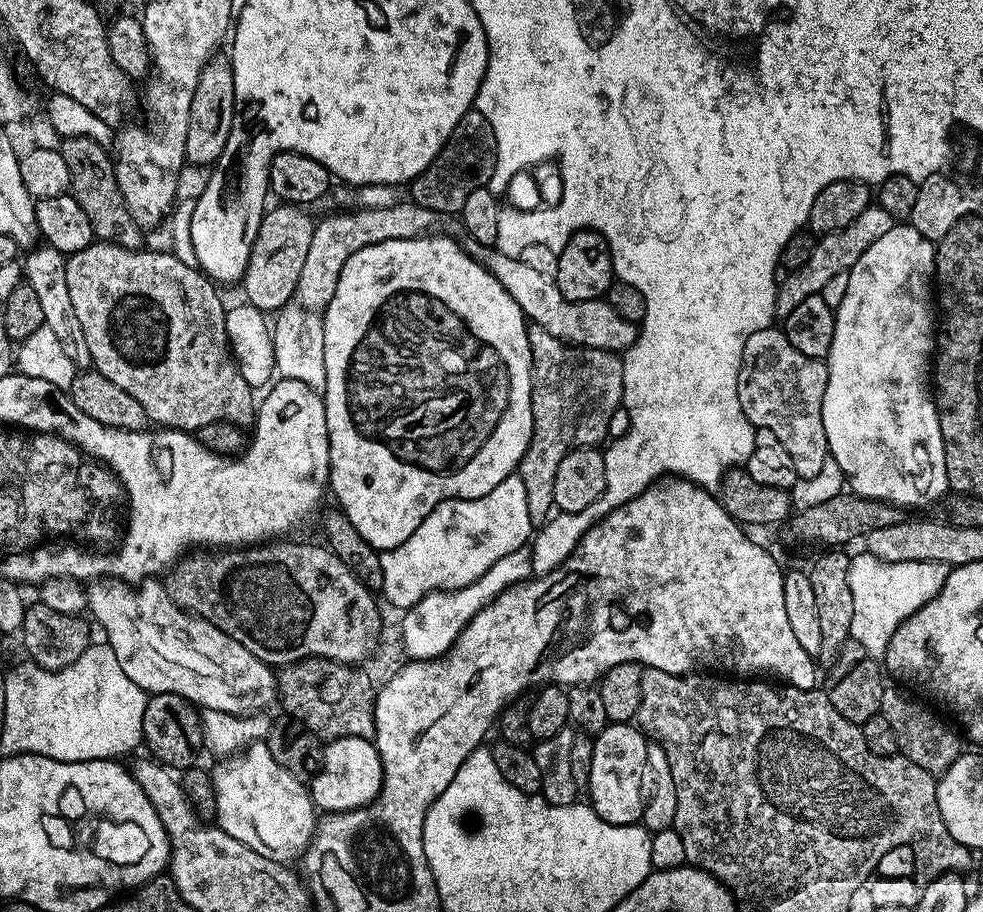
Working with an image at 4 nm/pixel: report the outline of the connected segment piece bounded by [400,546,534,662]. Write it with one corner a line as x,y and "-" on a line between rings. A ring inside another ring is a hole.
525,546
499,558
476,581
464,589
436,591
423,595
414,607
403,613
400,636
409,657
427,662
440,657
455,645
460,631
472,621
474,614
481,612
498,594
502,594
511,584
519,584
531,577
534,572
534,552

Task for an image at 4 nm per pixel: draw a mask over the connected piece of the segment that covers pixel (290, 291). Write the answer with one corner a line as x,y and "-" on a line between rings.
283,202
263,213
250,250
250,262
244,271
242,287
243,299
253,304
258,311
275,314
295,297
298,286
298,274
302,274
302,262
306,262
306,253
310,247
310,238
314,220
307,216
303,207

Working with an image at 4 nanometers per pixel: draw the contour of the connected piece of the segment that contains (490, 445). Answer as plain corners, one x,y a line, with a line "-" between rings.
429,234
409,240
387,240
378,242
374,246
364,246
362,250
358,250
358,254
352,254
350,258
346,258
346,262
342,266
342,274
338,278
338,287
334,289
334,298
330,298
327,308
322,312
324,318
324,365
326,366
326,382
322,389
322,395
326,410
326,430
328,431
327,483
330,485
331,495
333,492
337,502
340,503
339,511
344,513
349,522
358,530
358,534
365,539
365,542
381,553
390,551
406,542
422,524
423,519
434,510
436,504
444,500
476,500
490,494
498,486
498,482
502,482
519,469
520,460
526,454
528,443
532,437
532,355
528,341
529,325
526,323
525,314
518,306
518,302
514,302
514,298
510,298
510,294
506,294
506,286
502,286
502,282
498,282
498,278
494,278
494,274
490,274
490,270
483,268
473,256
468,255
458,241
440,235

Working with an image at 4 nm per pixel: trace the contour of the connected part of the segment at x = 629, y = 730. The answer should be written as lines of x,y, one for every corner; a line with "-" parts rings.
609,723
593,739
593,761
587,795
593,810
606,822
635,824
643,817
648,745
645,733
631,723

